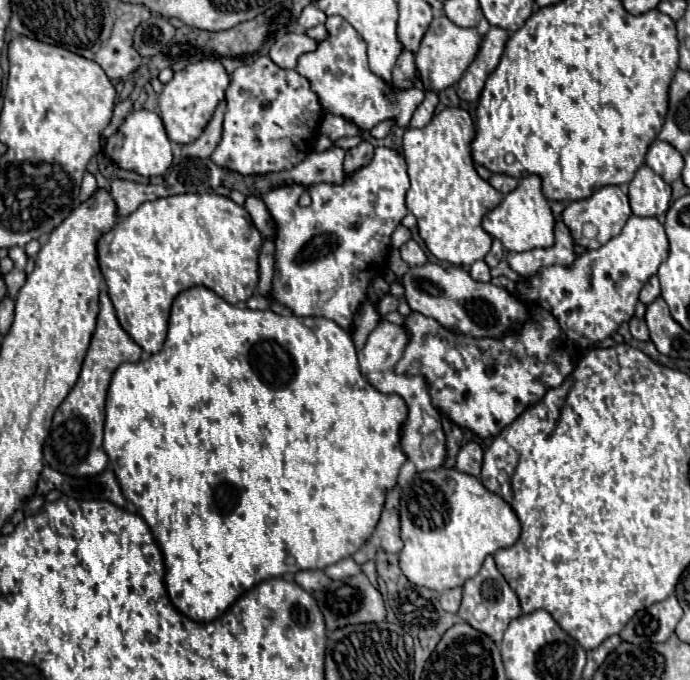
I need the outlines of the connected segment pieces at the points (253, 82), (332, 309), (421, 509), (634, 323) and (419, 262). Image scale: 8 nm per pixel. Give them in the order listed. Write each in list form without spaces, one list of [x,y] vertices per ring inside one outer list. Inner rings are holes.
[[[259,56],[251,64],[243,64],[231,76],[231,84],[225,92],[225,100],[229,110],[225,112],[223,122],[223,138],[211,154],[217,166],[239,172],[243,176],[249,174],[269,174],[289,170],[297,162],[301,162],[313,148],[313,140],[317,136],[317,126],[323,120],[323,108],[319,104],[317,94],[311,90],[311,84],[297,70],[279,68],[269,56]]]
[[[375,148],[375,156],[373,160],[363,166],[361,170],[355,170],[351,174],[345,174],[343,178],[343,184],[317,184],[317,186],[301,186],[301,184],[291,184],[291,186],[277,186],[273,190],[269,190],[267,194],[263,194],[263,202],[267,206],[267,210],[271,212],[275,224],[277,224],[277,238],[275,238],[275,260],[277,260],[277,266],[275,266],[275,278],[273,278],[273,294],[271,294],[271,300],[275,302],[281,302],[285,304],[295,316],[321,316],[321,318],[329,318],[333,320],[335,324],[339,324],[343,330],[349,330],[351,328],[351,322],[353,322],[353,314],[355,310],[367,300],[367,288],[371,284],[371,280],[377,276],[375,274],[375,262],[377,264],[385,264],[385,254],[389,256],[391,252],[391,234],[393,230],[401,224],[401,220],[407,216],[407,206],[405,206],[405,192],[409,190],[409,178],[407,178],[407,170],[405,170],[405,160],[403,156],[393,150],[393,148]],[[307,190],[311,194],[311,206],[307,208],[301,208],[299,206],[299,194]]]
[[[447,466],[415,474],[413,480],[403,486],[399,516],[401,540],[405,544],[399,552],[399,566],[411,584],[425,586],[435,592],[463,586],[465,580],[479,572],[483,560],[489,554],[495,554],[499,548],[513,546],[521,534],[521,524],[515,510],[499,494],[489,492],[479,478],[461,474],[459,470]]]
[[[631,318],[629,326],[631,326],[631,334],[633,334],[635,340],[639,340],[639,342],[647,342],[649,340],[649,330],[647,330],[647,326],[645,326],[643,320]]]
[[[409,240],[399,250],[401,250],[401,258],[403,258],[405,264],[409,264],[409,266],[423,266],[423,264],[427,264],[427,256],[425,256],[423,248],[415,240]]]

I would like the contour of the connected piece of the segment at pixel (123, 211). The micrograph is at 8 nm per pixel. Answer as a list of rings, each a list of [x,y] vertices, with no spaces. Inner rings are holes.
[[[111,180],[111,196],[117,206],[117,216],[129,216],[145,200],[161,196],[161,186],[135,184],[125,180]]]

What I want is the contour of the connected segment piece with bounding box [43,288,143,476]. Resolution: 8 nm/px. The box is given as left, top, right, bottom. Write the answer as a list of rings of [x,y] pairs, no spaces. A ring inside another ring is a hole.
[[[103,288],[99,294],[99,316],[97,328],[93,332],[87,356],[83,360],[83,368],[77,384],[71,388],[63,404],[57,408],[53,416],[53,426],[49,438],[43,446],[43,456],[47,464],[63,474],[97,474],[107,466],[107,454],[103,452],[103,422],[105,422],[105,394],[111,382],[111,374],[123,362],[139,362],[141,346],[121,328],[115,308],[109,300],[107,290]]]

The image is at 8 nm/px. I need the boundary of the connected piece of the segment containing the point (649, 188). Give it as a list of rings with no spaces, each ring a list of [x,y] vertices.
[[[641,166],[637,170],[635,178],[629,182],[627,194],[635,216],[659,216],[667,212],[671,202],[669,184],[665,184],[649,166]]]

